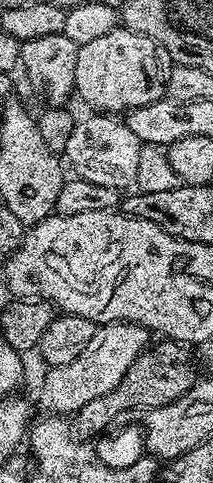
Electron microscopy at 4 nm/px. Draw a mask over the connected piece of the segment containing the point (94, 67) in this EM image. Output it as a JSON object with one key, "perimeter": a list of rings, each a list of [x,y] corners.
{"perimeter":[[[118,27],[110,31],[110,35],[101,35],[99,39],[93,39],[91,43],[80,46],[78,63],[74,67],[76,80],[74,93],[77,98],[80,96],[92,108],[89,110],[97,114],[124,115],[138,107],[152,105],[165,96],[173,64],[172,56],[166,51],[166,47],[162,47],[146,35],[138,35],[134,31]]]}

